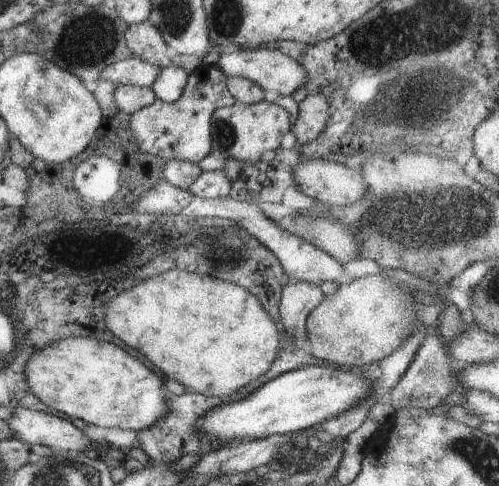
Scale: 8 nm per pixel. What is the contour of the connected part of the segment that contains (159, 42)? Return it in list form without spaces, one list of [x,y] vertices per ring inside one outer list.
[[[147,19],[138,24],[131,24],[125,34],[126,44],[132,51],[133,56],[149,60],[160,68],[169,67],[171,59],[166,55],[168,47],[167,42],[163,39],[159,28]]]

